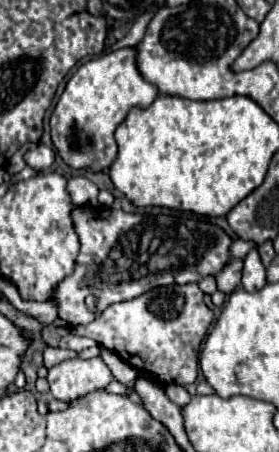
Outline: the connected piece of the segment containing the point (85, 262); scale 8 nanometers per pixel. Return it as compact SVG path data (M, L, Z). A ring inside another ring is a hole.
M74 208L72 220L76 226L76 232L80 236L80 254L76 258L76 270L70 278L62 280L54 298L58 300L58 316L64 318L70 326L88 324L98 314L102 314L110 304L132 300L156 286L168 286L168 284L190 284L200 282L204 276L214 276L220 272L228 260L230 260L230 244L232 238L216 224L208 222L206 216L194 214L194 212L170 212L170 214L130 214L124 210L114 208ZM88 294L94 294L98 298L96 312L90 312L84 304L84 298Z

